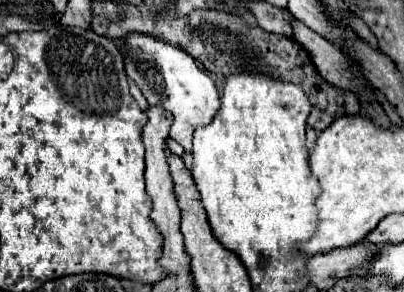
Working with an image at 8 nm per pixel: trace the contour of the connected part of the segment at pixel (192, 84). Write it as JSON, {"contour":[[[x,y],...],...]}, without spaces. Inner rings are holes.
{"contour":[[[129,34],[121,42],[125,44],[123,54],[129,56],[125,58],[127,76],[137,82],[149,104],[165,106],[165,110],[173,114],[173,126],[169,138],[179,142],[185,148],[185,152],[191,152],[193,130],[209,124],[221,106],[221,98],[215,90],[213,80],[207,76],[205,70],[197,66],[193,56],[189,56],[177,46],[161,42],[155,36]]]}

